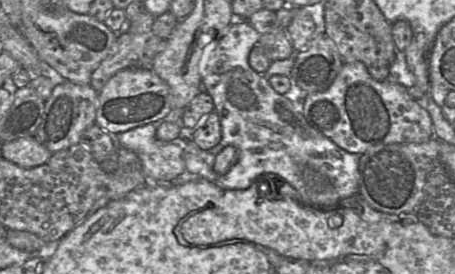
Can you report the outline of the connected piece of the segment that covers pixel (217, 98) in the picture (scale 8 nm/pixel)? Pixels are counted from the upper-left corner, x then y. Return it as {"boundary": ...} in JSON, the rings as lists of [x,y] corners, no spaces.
{"boundary":[[[234,20],[222,38],[204,47],[199,61],[202,90],[212,97],[214,112],[217,113],[221,126],[221,140],[210,152],[216,156],[224,147],[232,145],[237,148],[239,158],[226,174],[219,175],[196,156],[204,155],[206,150],[200,149],[190,136],[189,139],[184,139],[188,144],[186,150],[192,151],[184,154],[186,173],[190,177],[201,177],[222,189],[232,190],[248,188],[261,174],[276,174],[295,188],[304,205],[326,211],[326,207],[336,206],[341,200],[358,194],[360,154],[341,149],[312,128],[306,122],[298,102],[277,93],[269,84],[268,77],[258,74],[250,67],[248,56],[251,49],[257,45],[260,35],[247,20]]]}

